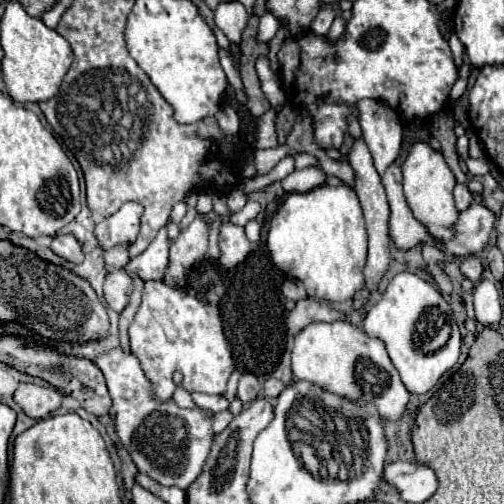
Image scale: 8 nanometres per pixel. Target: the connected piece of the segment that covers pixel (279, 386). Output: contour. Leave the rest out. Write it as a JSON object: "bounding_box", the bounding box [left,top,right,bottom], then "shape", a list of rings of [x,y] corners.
{"bounding_box":[263,378,285,398],"shape":[[[269,378],[269,380],[263,384],[263,394],[265,394],[267,398],[277,398],[277,396],[281,394],[283,388],[285,388],[285,384],[283,384],[281,380],[277,380],[277,378]]]}

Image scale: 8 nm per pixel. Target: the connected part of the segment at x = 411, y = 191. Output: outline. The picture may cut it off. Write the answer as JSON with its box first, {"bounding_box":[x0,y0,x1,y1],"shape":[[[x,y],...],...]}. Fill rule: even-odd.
{"bounding_box":[401,142,459,242],"shape":[[[417,142],[411,148],[401,170],[403,170],[403,194],[405,194],[405,200],[407,200],[413,216],[421,224],[427,226],[429,234],[435,240],[447,242],[449,238],[453,238],[453,230],[455,230],[455,224],[459,218],[459,210],[455,208],[455,200],[453,200],[453,186],[457,180],[455,180],[451,168],[447,166],[443,154],[435,152],[425,142]]]}

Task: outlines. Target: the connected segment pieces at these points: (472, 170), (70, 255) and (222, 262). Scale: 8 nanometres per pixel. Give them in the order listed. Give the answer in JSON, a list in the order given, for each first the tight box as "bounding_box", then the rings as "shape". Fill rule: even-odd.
[{"bounding_box":[467,158,489,176],"shape":[[[469,158],[467,162],[467,170],[469,170],[469,174],[473,174],[473,176],[485,176],[487,172],[489,172],[489,162],[483,158],[483,160],[473,160],[473,158]]]},{"bounding_box":[51,234,83,264],"shape":[[[55,234],[51,240],[51,250],[73,264],[83,262],[81,242],[73,234]]]},{"bounding_box":[215,224,251,270],"shape":[[[235,224],[221,226],[219,252],[221,252],[221,256],[217,258],[215,264],[221,270],[233,270],[233,268],[237,268],[237,264],[241,264],[247,258],[247,254],[251,252],[251,242],[247,240],[241,226],[235,226]]]}]

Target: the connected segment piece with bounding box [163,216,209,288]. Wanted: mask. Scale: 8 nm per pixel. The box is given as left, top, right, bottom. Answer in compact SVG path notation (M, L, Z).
M195 218L179 238L171 244L169 266L163 276L163 282L171 288L183 288L187 284L189 270L201 264L207 256L207 224L203 218Z

